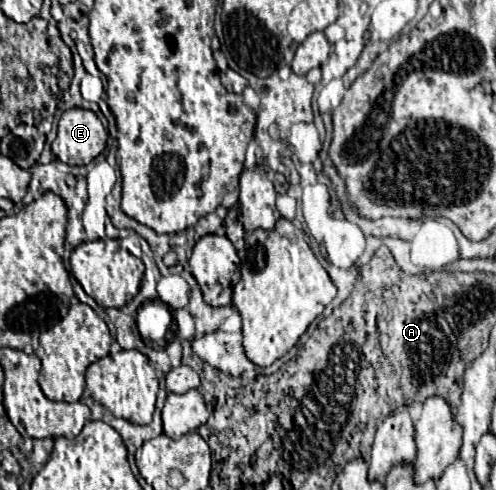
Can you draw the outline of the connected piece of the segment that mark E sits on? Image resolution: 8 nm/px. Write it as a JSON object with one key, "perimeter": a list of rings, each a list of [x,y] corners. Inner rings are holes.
{"perimeter":[[[69,109],[59,119],[57,139],[51,149],[67,165],[89,165],[105,149],[108,137],[107,129],[93,111]]]}

